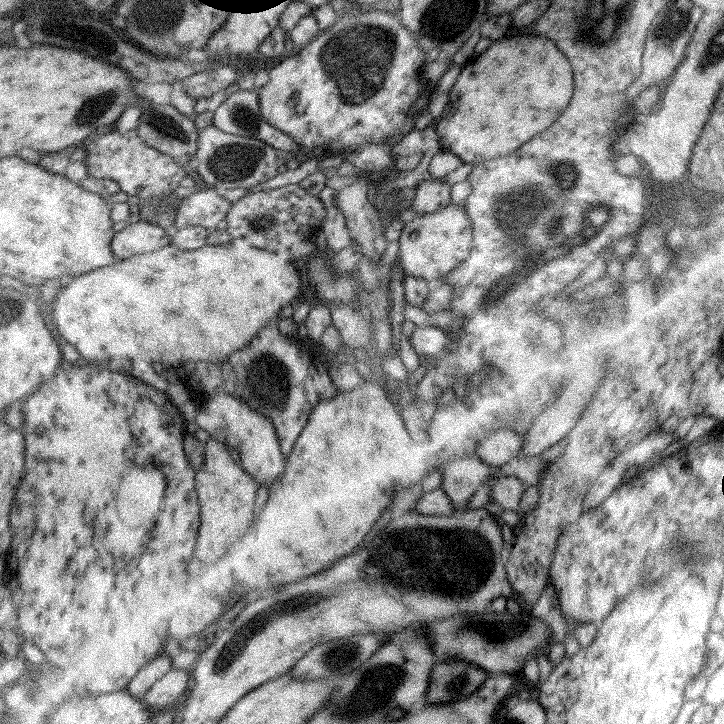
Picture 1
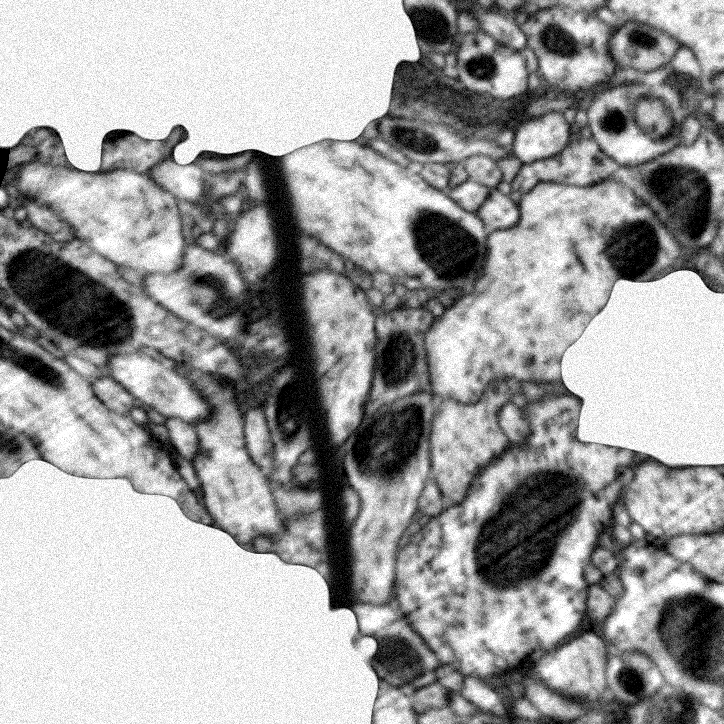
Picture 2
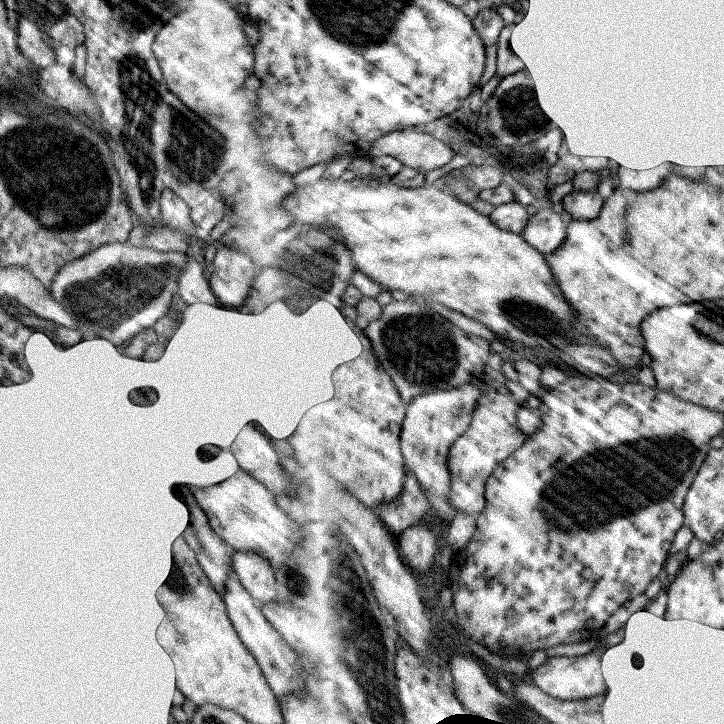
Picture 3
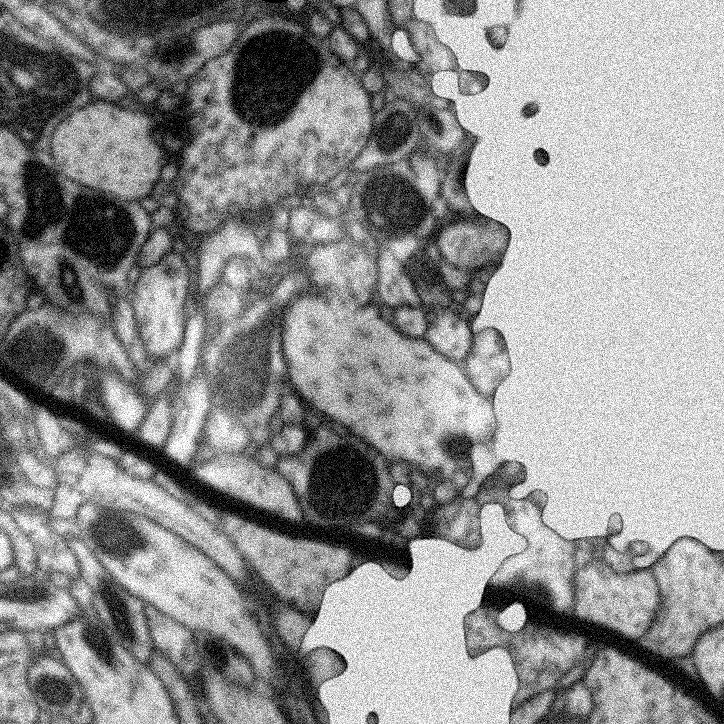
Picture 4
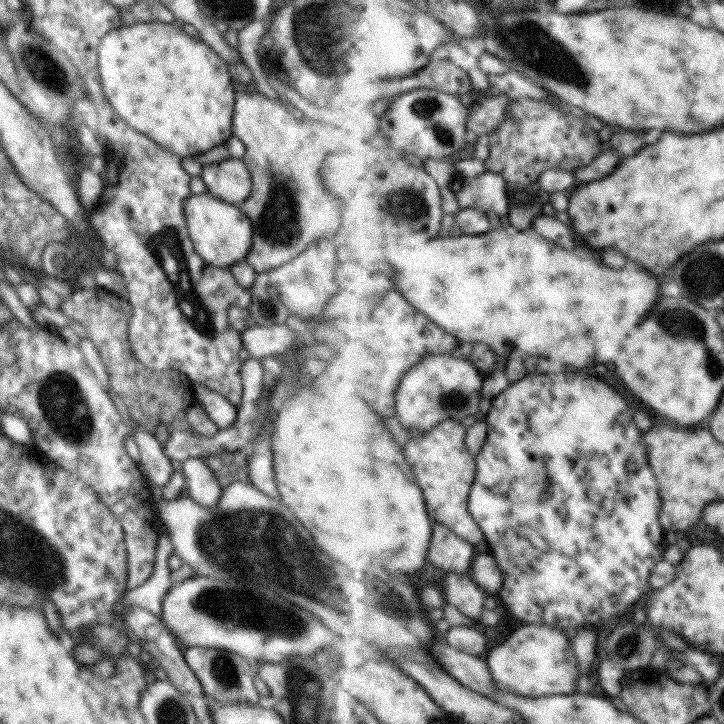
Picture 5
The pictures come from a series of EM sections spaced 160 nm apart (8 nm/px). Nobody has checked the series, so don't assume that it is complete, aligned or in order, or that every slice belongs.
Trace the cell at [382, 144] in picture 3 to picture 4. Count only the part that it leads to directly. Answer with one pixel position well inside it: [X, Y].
[307, 225]

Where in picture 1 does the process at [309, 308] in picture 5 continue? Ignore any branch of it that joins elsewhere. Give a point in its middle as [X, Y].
[331, 224]

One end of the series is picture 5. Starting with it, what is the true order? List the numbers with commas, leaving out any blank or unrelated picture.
5, 1, 4, 3, 2

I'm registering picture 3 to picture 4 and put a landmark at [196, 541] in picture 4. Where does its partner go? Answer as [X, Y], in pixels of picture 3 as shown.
[291, 487]

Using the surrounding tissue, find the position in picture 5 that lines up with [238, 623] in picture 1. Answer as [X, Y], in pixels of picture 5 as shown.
[405, 595]

